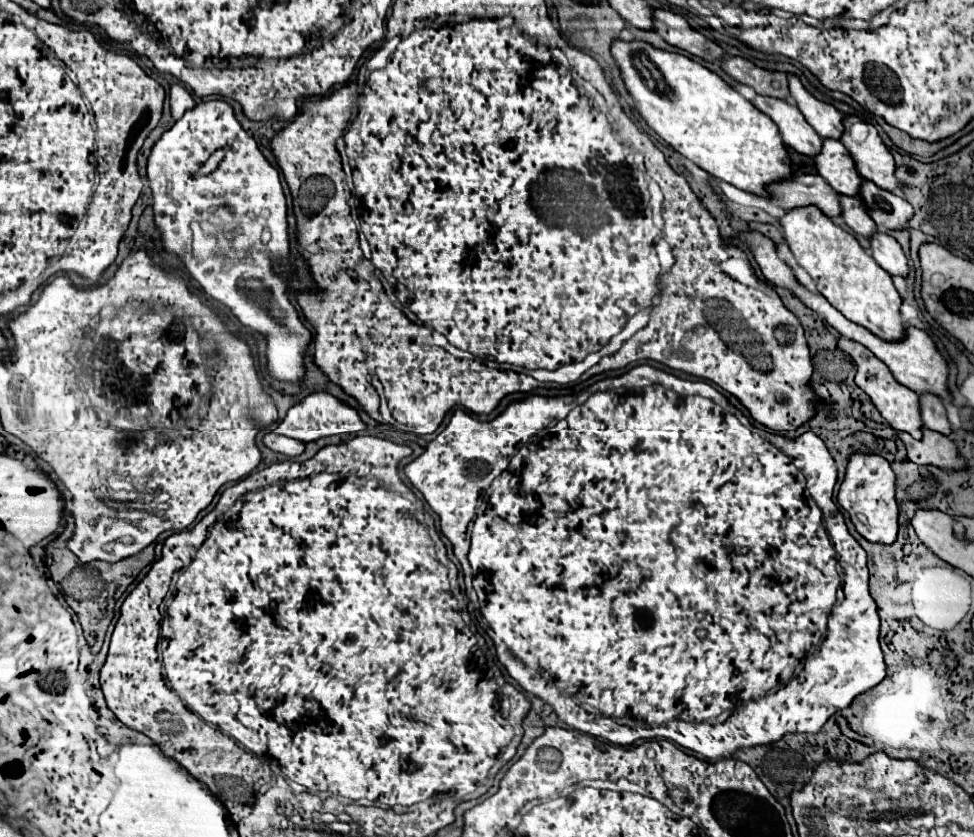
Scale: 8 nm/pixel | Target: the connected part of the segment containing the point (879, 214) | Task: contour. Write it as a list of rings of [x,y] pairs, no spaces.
[[[868,180],[862,182],[860,198],[866,208],[870,208],[870,216],[874,216],[878,230],[908,230],[908,222],[914,216],[914,208],[908,200],[882,188],[874,188]]]

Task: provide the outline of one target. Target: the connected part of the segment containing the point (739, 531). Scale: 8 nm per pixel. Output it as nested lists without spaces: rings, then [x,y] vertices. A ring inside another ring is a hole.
[[[640,364],[640,366],[634,366],[624,376],[600,380],[576,396],[560,396],[560,398],[528,396],[520,402],[512,402],[492,422],[480,422],[474,416],[466,414],[464,410],[456,410],[450,424],[444,428],[444,432],[438,434],[428,444],[424,454],[416,458],[414,462],[410,462],[404,468],[404,472],[414,484],[414,488],[418,488],[424,494],[430,508],[440,516],[442,532],[452,542],[454,554],[460,560],[464,574],[472,576],[472,570],[474,570],[472,584],[478,592],[482,616],[488,620],[496,636],[508,646],[508,648],[498,646],[498,660],[506,666],[508,674],[526,692],[548,702],[556,710],[562,722],[594,738],[602,738],[602,740],[608,740],[620,746],[630,746],[636,740],[666,738],[688,750],[698,752],[704,758],[716,760],[716,758],[730,756],[738,748],[750,748],[750,746],[776,742],[788,732],[818,732],[832,714],[844,710],[858,694],[880,684],[886,676],[886,666],[884,666],[884,656],[882,656],[880,642],[878,642],[880,618],[876,612],[876,604],[868,594],[866,552],[850,536],[840,508],[832,502],[832,490],[838,479],[838,472],[824,442],[812,432],[806,432],[794,440],[772,434],[774,444],[776,444],[774,448],[762,436],[758,436],[748,426],[744,426],[734,414],[730,414],[733,413],[732,409],[726,408],[727,412],[724,412],[718,404],[710,402],[708,398],[712,398],[712,386],[708,382],[682,380],[660,368]],[[618,389],[630,390],[630,392],[642,390],[642,392],[630,394],[630,396],[618,396],[614,392],[604,392],[604,390]],[[485,491],[484,506],[476,516],[476,510],[483,500],[482,493]],[[470,522],[474,522],[472,544],[470,544],[470,532],[468,532]],[[840,586],[842,586],[844,598],[840,604],[836,604],[836,590]]]

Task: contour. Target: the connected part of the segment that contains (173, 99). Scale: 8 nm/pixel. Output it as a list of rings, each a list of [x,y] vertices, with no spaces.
[[[174,84],[174,86],[170,88],[170,108],[172,108],[174,120],[182,118],[182,114],[184,114],[186,110],[194,108],[194,106],[196,106],[194,98],[190,96],[190,92],[188,92],[182,84]]]

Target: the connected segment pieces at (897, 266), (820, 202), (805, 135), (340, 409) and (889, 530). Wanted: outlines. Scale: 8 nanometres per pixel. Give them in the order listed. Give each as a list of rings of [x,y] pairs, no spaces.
[[[878,232],[878,236],[874,236],[874,240],[870,240],[870,252],[872,252],[874,260],[890,276],[900,276],[900,278],[908,276],[908,272],[910,272],[908,258],[904,256],[900,244],[892,236]]]
[[[796,174],[792,180],[772,184],[770,194],[770,202],[786,210],[812,204],[828,218],[842,214],[838,192],[818,174]]]
[[[756,96],[754,106],[764,112],[778,128],[784,142],[796,152],[814,158],[822,150],[822,138],[810,128],[810,124],[800,116],[798,108],[784,100],[774,100],[768,96]]]
[[[316,392],[306,396],[300,404],[292,406],[286,414],[286,418],[282,422],[276,424],[274,432],[290,436],[294,440],[300,442],[316,442],[318,438],[328,438],[334,434],[356,434],[360,430],[364,430],[366,426],[362,424],[358,412],[346,404],[342,404],[340,400],[336,400],[334,396],[326,394],[326,392]]]
[[[854,454],[848,464],[846,478],[838,492],[838,504],[850,514],[854,528],[868,542],[876,544],[894,544],[898,534],[898,502],[896,502],[896,474],[890,468],[888,460],[876,454]]]

